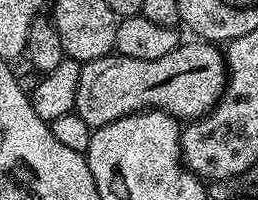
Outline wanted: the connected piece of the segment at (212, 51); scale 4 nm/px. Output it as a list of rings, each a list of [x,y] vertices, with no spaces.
[[[203,40],[191,41],[175,46],[166,56],[158,56],[158,60],[134,60],[113,52],[83,63],[74,113],[93,128],[152,110],[160,110],[177,120],[203,119],[223,98],[230,73],[219,45]]]

